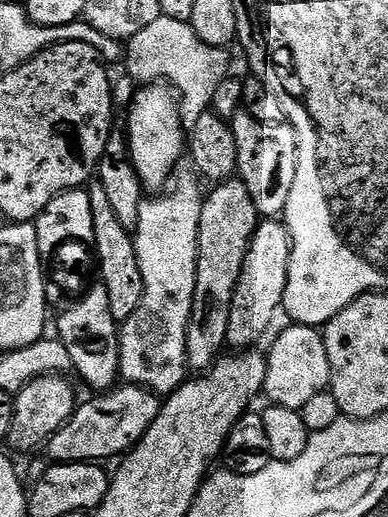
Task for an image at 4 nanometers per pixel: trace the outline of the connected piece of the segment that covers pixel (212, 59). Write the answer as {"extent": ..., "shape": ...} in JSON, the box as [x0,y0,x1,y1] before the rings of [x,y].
{"extent":[125,16,230,124],"shape":[[[164,16],[157,18],[155,24],[147,24],[143,32],[128,39],[126,46],[129,47],[125,50],[125,66],[130,76],[137,84],[167,80],[168,85],[179,95],[184,121],[189,124],[198,122],[212,107],[219,84],[230,73],[228,49],[205,44],[190,23]]]}

